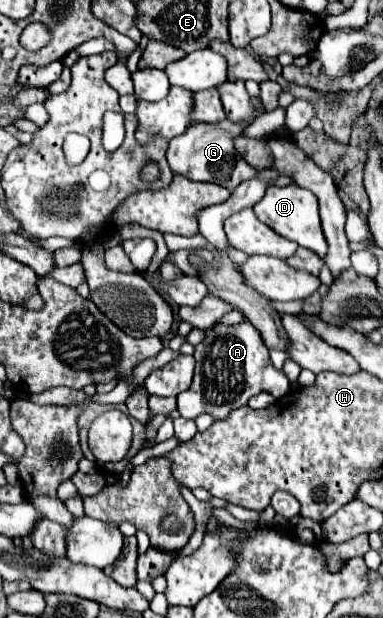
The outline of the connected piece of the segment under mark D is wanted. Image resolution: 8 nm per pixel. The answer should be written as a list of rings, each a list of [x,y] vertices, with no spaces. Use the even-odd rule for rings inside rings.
[[[290,183],[286,187],[268,187],[266,195],[262,197],[260,203],[254,205],[256,217],[266,223],[270,229],[274,229],[278,235],[296,241],[300,247],[312,249],[320,257],[326,255],[326,239],[320,229],[320,215],[318,215],[318,199],[312,191],[298,187],[296,183]]]

